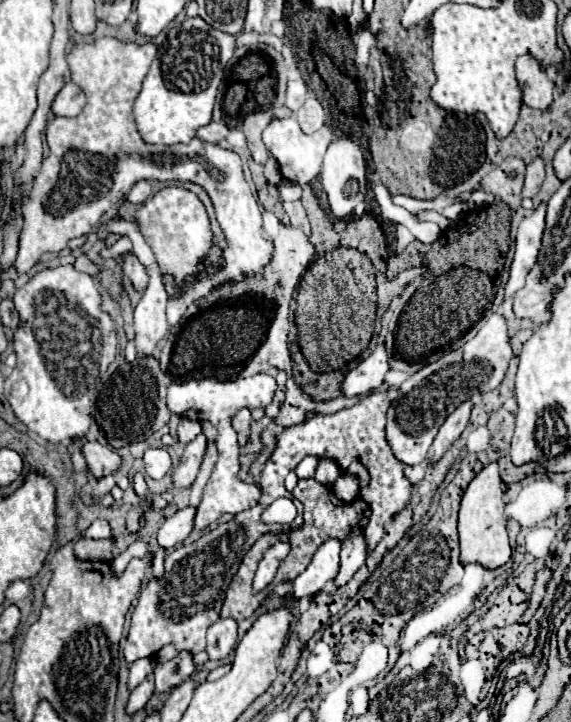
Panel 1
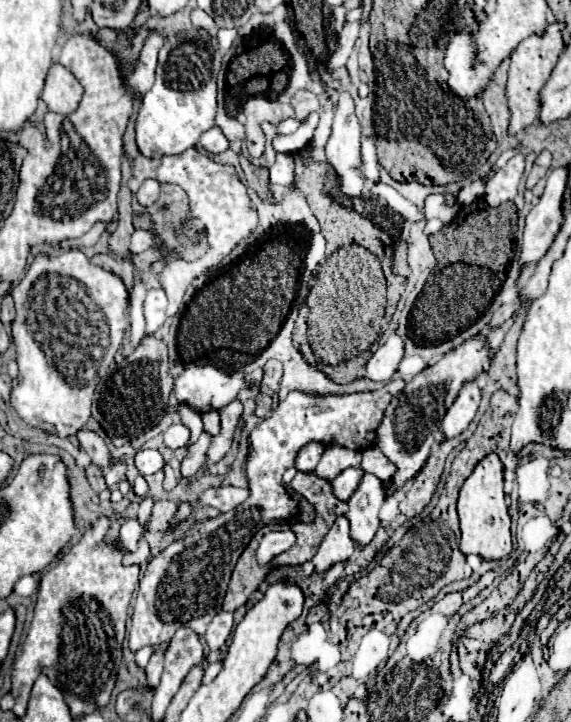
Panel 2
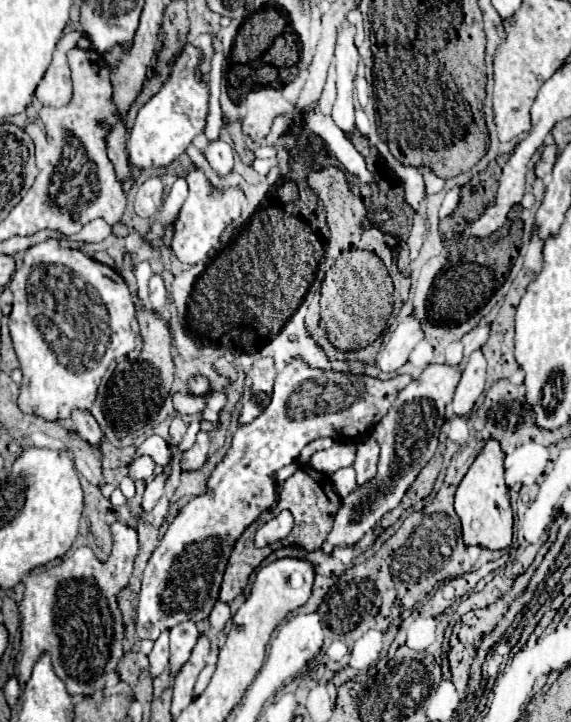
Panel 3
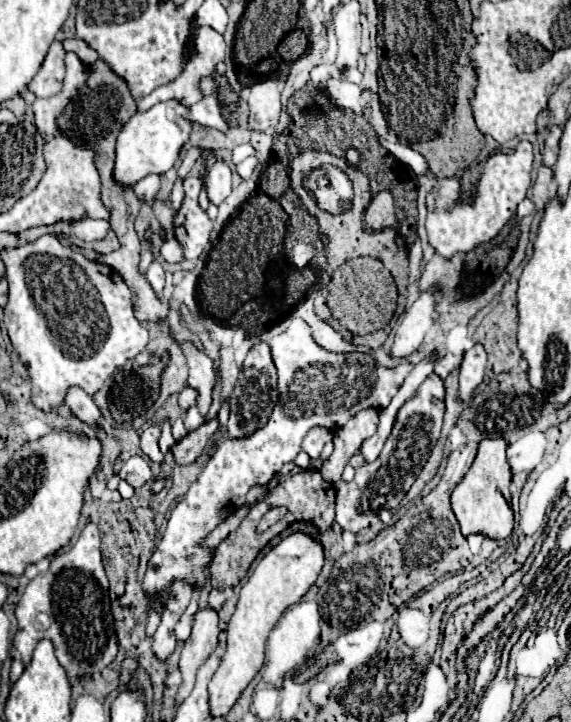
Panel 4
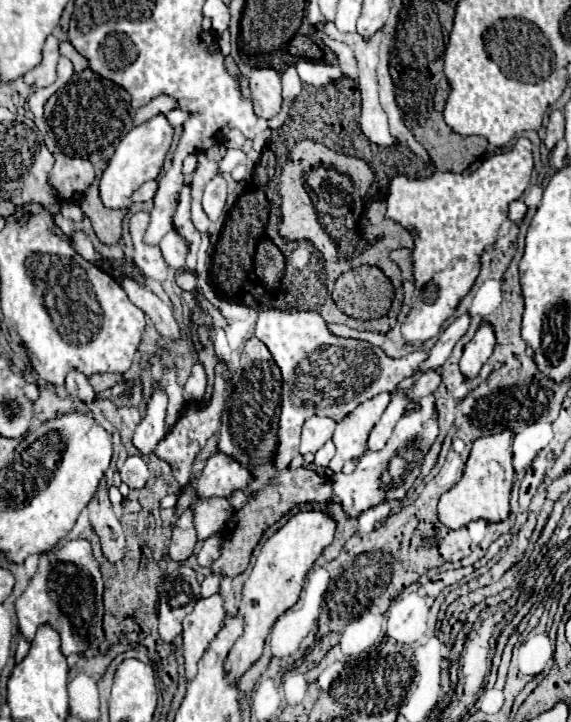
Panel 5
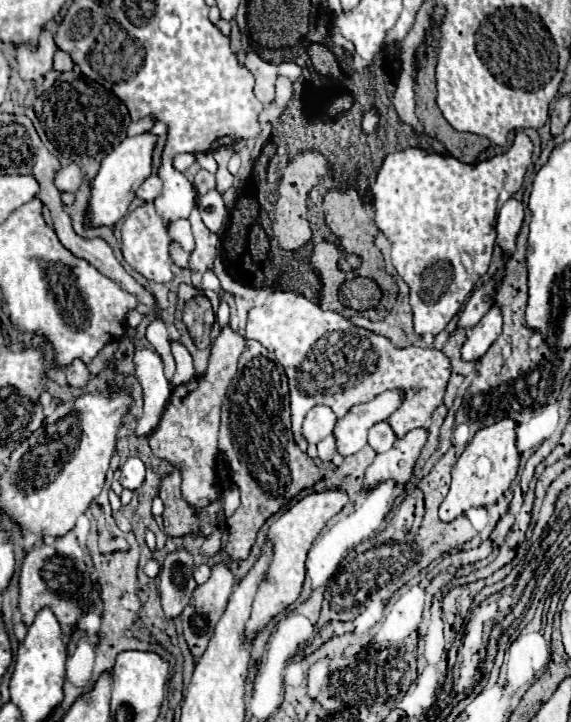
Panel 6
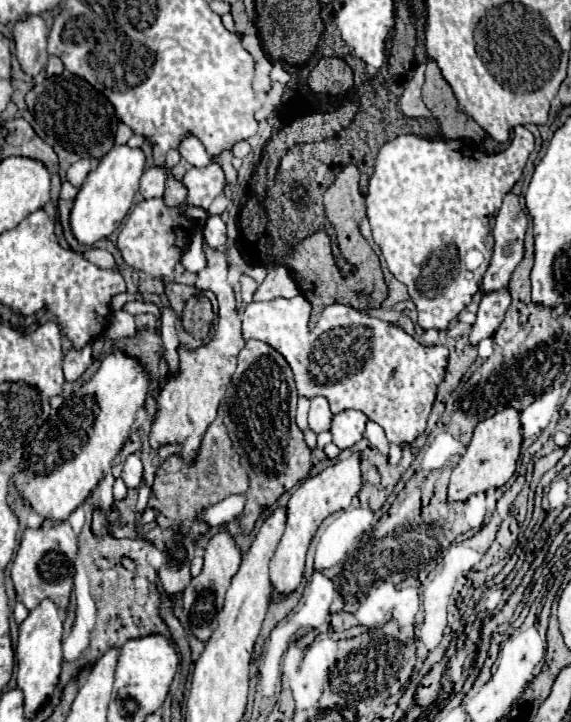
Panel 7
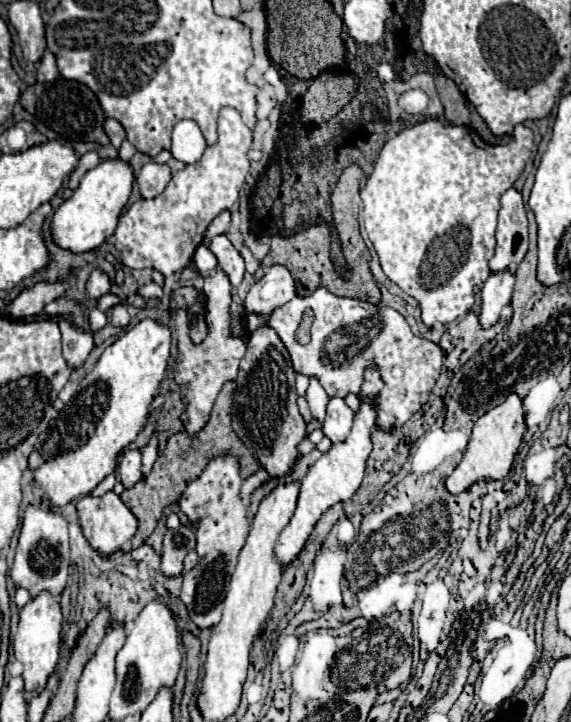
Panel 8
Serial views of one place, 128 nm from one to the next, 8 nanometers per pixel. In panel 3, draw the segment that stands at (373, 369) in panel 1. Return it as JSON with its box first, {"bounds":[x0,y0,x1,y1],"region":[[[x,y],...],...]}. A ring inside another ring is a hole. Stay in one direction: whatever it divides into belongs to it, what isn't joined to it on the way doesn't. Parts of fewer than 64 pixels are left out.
{"bounds":[376,316,424,372],"region":[[[408,316],[404,322],[398,324],[386,348],[378,354],[378,360],[376,360],[378,368],[384,372],[394,372],[400,366],[404,366],[408,362],[410,352],[422,338],[424,338],[424,330],[420,320],[416,316]]]}

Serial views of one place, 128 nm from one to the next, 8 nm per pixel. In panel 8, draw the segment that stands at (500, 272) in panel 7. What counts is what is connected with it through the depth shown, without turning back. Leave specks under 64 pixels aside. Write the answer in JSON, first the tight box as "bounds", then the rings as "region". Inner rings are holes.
{"bounds":[490,188,528,272],"region":[[[510,188],[502,194],[500,202],[502,208],[496,230],[498,244],[496,244],[496,254],[490,260],[492,272],[518,266],[528,250],[528,220],[522,194],[516,188]]]}

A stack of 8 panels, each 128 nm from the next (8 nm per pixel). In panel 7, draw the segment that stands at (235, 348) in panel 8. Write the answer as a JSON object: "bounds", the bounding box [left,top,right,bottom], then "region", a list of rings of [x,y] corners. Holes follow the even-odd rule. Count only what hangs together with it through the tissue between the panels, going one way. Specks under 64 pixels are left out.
{"bounds":[150,248,244,462],"region":[[[206,248],[206,258],[208,264],[202,272],[198,272],[196,288],[212,290],[220,302],[220,312],[218,312],[218,326],[208,344],[196,350],[184,350],[178,348],[178,370],[176,374],[170,374],[166,380],[164,388],[160,390],[160,400],[158,400],[158,414],[152,422],[152,432],[150,432],[150,446],[158,448],[168,442],[176,442],[182,446],[180,454],[186,462],[192,462],[196,456],[196,450],[200,446],[202,434],[206,428],[212,424],[216,418],[216,410],[220,400],[226,394],[226,388],[232,380],[232,374],[236,370],[236,360],[240,350],[244,348],[244,338],[240,332],[240,314],[236,310],[236,300],[234,300],[234,288],[228,284],[228,260],[226,254],[214,252]]]}

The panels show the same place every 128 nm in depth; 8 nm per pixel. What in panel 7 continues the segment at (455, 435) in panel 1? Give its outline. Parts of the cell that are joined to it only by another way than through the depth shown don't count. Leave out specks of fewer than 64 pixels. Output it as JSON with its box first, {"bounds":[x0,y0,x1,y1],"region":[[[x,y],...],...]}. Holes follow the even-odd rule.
{"bounds":[470,288,510,346],"region":[[[502,288],[498,292],[484,292],[480,308],[478,308],[478,318],[476,318],[474,326],[472,326],[470,344],[476,346],[482,338],[492,336],[496,332],[496,328],[500,326],[508,306],[510,306],[508,288]]]}

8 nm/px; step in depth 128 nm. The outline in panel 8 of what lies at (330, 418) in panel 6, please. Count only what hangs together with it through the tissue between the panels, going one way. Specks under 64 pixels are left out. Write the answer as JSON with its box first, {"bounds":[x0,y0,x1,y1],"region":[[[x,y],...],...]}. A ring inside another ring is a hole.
{"bounds":[306,376,328,422],"region":[[[316,376],[310,378],[310,386],[308,386],[308,390],[306,390],[306,400],[308,400],[308,404],[310,404],[310,412],[312,412],[312,416],[318,418],[318,420],[322,422],[324,416],[326,416],[328,394],[324,392],[324,388],[322,388],[322,384],[318,382]]]}

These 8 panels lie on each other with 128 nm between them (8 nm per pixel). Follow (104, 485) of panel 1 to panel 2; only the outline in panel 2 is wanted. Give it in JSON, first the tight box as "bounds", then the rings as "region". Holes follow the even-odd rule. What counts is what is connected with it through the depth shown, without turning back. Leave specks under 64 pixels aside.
{"bounds":[104,462,127,487],"region":[[[118,462],[111,467],[111,469],[104,475],[105,482],[108,487],[118,484],[120,481],[126,478],[127,466],[125,462]]]}

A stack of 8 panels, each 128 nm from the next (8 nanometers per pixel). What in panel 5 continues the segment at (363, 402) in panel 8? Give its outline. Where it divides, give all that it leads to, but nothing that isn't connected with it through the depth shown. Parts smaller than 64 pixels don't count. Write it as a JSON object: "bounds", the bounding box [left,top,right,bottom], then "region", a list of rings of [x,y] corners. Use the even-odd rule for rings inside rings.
{"bounds":[224,510,336,680],"region":[[[300,510],[264,542],[260,556],[256,558],[256,564],[250,572],[250,578],[244,584],[242,602],[238,610],[246,622],[244,634],[236,640],[224,664],[230,680],[238,680],[260,658],[270,628],[274,626],[280,614],[284,614],[298,602],[304,576],[312,566],[312,562],[318,558],[318,554],[332,542],[334,530],[336,530],[336,520],[326,512]]]}

